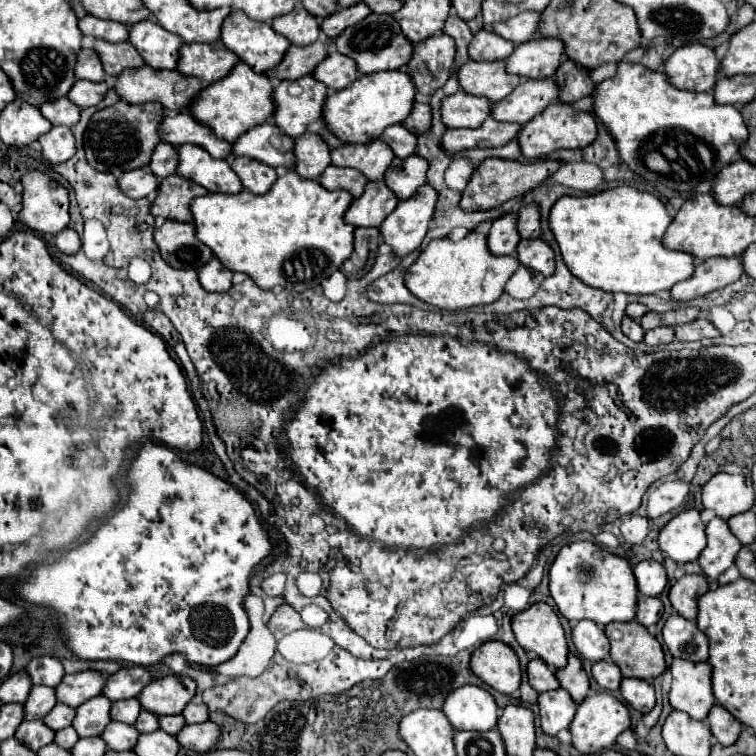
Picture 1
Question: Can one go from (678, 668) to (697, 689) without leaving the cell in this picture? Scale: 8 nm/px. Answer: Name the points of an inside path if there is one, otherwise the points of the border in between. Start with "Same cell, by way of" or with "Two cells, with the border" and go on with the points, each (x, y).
Same cell, by way of (684, 682)

